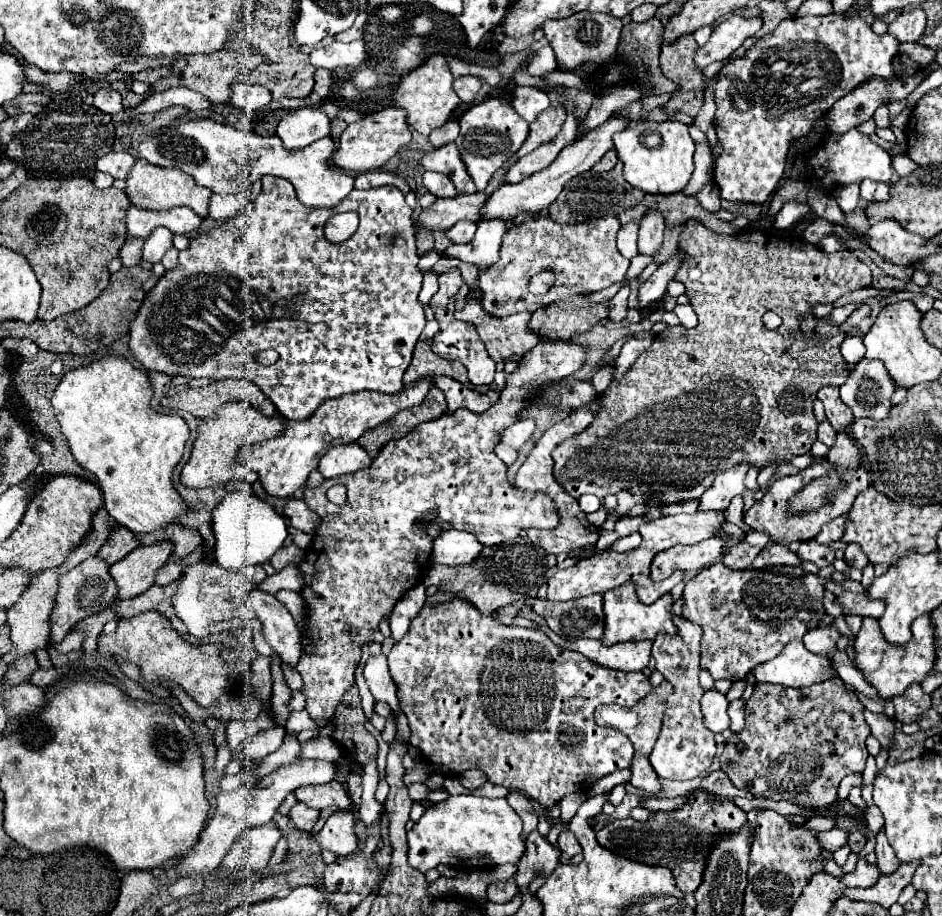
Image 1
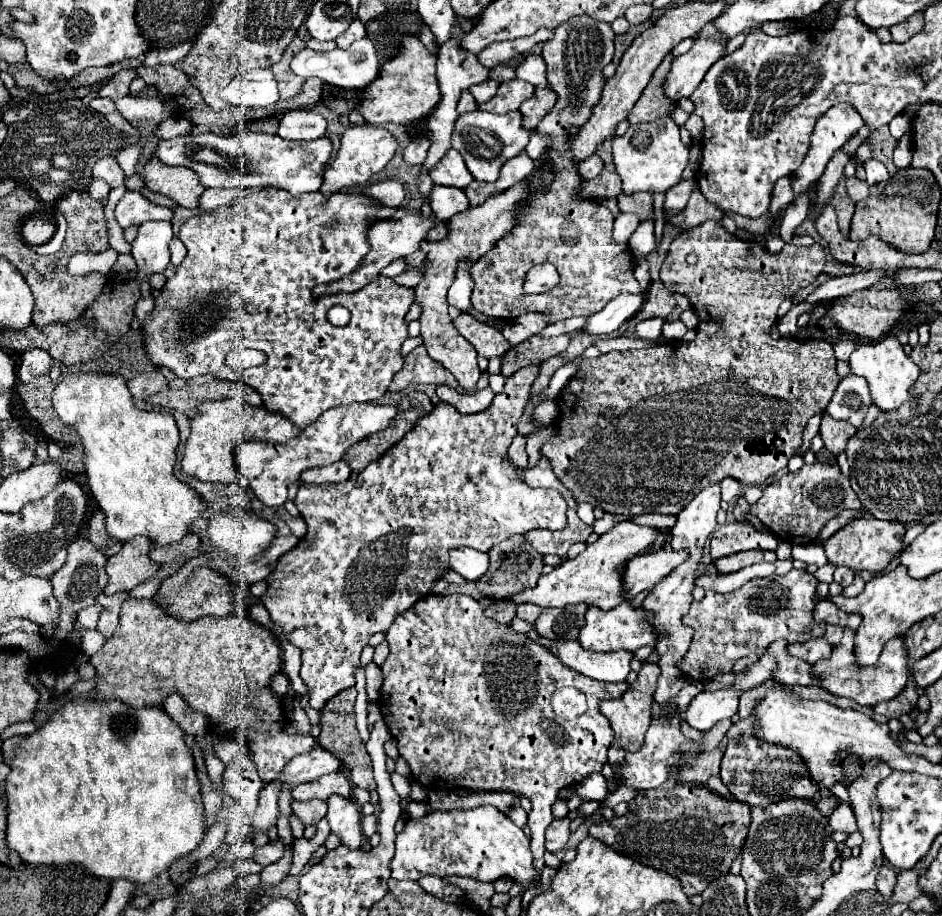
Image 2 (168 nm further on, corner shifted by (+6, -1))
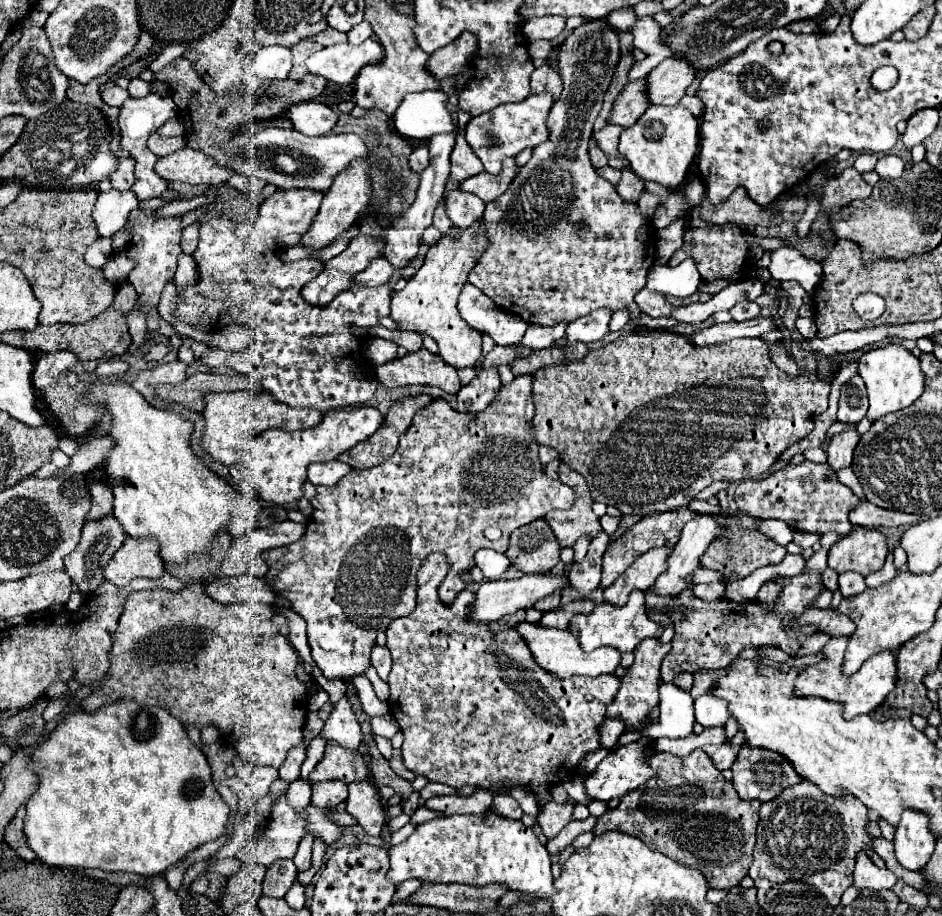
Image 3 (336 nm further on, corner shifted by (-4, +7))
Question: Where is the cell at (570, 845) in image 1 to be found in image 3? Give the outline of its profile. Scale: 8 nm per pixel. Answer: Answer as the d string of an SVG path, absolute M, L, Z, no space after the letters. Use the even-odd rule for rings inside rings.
M548 802L544 808L538 810L536 822L542 828L546 838L554 838L570 820L572 820L572 804L556 804Z

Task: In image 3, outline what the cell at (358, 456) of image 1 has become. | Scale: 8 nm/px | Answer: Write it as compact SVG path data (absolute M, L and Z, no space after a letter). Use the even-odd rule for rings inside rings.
M332 460L332 462L320 462L308 466L308 480L314 486L334 486L342 476L346 476L352 468L344 462Z

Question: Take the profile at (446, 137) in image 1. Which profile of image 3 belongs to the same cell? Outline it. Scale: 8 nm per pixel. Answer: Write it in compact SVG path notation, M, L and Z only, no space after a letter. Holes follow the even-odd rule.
M420 146L420 148L416 148L412 154L410 154L410 170L412 172L416 172L416 174L420 174L420 172L424 172L424 168L428 166L428 162L430 162L430 156L428 156L428 148L426 146Z

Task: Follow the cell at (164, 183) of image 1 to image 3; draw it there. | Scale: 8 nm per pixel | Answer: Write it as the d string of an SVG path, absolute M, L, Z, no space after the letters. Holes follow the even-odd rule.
M180 148L174 154L158 158L156 172L170 182L188 182L206 186L220 186L234 174L232 168L218 166L212 156L192 148Z

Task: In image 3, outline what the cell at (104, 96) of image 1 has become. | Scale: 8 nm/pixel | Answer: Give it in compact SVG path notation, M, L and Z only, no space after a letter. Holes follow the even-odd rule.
M110 86L110 88L106 88L106 90L102 92L102 100L104 100L104 104L108 104L108 106L118 106L118 108L120 108L120 104L124 104L126 98L128 98L128 90L126 90L126 88Z

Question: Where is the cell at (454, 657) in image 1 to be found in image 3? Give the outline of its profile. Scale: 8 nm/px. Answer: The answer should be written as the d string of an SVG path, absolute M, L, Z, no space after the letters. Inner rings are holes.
M424 562L418 572L418 602L416 610L406 616L406 618L396 618L386 630L386 648L392 654L392 672L388 678L390 686L390 712L396 718L402 734L404 734L404 744L402 744L402 756L404 756L404 766L412 770L414 774L420 774L428 778L430 782L442 782L452 788L462 788L468 784L476 786L492 786L492 784L506 784L506 786L522 786L532 792L540 790L550 790L550 786L558 784L562 778L572 774L578 766L578 762L600 748L600 734L598 728L606 718L606 706L612 702L612 696L616 696L616 688L620 686L620 678L608 674L608 676L598 676L598 678L588 678L588 676L574 676L572 680L556 680L550 672L544 672L542 668L536 668L536 662L532 660L532 654L528 652L528 646L524 640L520 640L520 634L516 630L502 630L498 634L490 632L486 624L472 624L472 620L466 618L468 604L472 604L474 592L462 590L456 594L452 604L444 604L438 598L438 592L434 590L434 570L424 568Z

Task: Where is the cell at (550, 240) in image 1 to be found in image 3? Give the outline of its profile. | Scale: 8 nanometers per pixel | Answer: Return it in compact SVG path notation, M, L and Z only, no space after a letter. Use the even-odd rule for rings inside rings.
M606 20L584 22L570 34L560 46L558 68L564 80L564 90L548 116L550 138L532 152L532 158L518 170L508 190L494 202L486 204L482 228L488 236L488 246L472 268L468 282L492 298L496 306L520 316L528 324L554 326L572 322L598 308L610 308L612 312L628 308L630 320L638 320L642 314L634 296L646 286L648 270L654 264L656 238L650 238L652 234L656 236L654 226L650 220L642 218L636 202L622 200L614 186L596 174L588 156L592 124L602 108L602 98L618 58L618 36Z

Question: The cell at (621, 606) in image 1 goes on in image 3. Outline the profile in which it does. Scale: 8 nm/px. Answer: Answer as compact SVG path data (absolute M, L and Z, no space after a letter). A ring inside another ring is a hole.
M636 590L628 596L628 602L618 608L618 606L606 606L606 604L598 604L590 614L580 614L580 616L572 616L570 624L568 624L570 632L580 640L580 648L584 652L592 652L600 646L612 646L620 652L632 652L642 640L646 638L660 638L662 628L660 624L652 622L646 616L644 610L644 592Z

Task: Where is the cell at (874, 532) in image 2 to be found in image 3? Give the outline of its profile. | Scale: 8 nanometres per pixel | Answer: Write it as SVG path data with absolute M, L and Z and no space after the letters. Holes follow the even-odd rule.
M854 528L848 536L828 550L828 568L834 572L858 572L868 576L884 566L886 538L878 530Z

